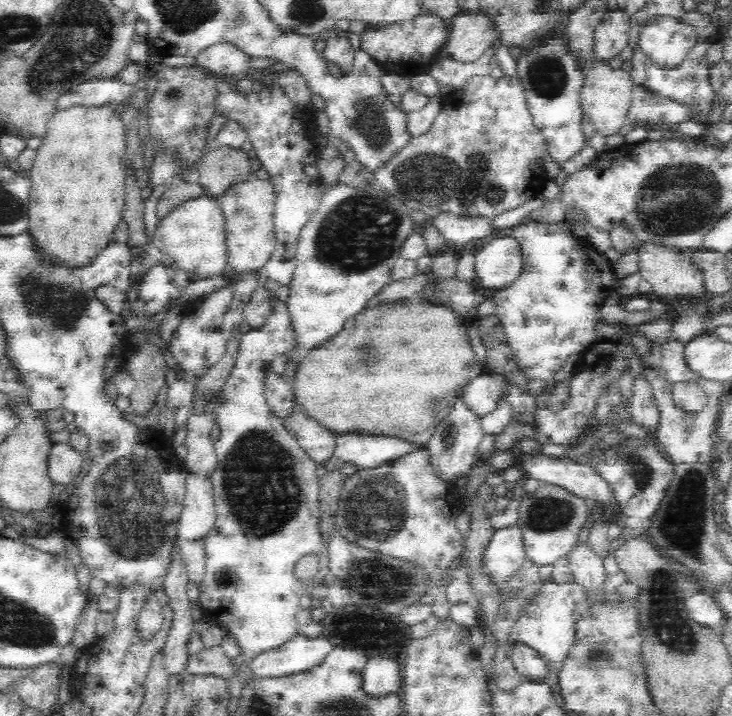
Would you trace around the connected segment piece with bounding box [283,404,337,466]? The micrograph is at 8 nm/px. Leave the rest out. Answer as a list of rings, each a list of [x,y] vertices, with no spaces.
[[[294,405],[293,413],[283,423],[317,466],[334,457],[337,435],[308,417],[300,405]]]

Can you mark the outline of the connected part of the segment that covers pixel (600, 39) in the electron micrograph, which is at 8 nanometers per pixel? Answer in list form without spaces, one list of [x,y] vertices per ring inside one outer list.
[[[622,9],[609,11],[594,34],[594,53],[600,63],[608,63],[630,46],[629,14]]]

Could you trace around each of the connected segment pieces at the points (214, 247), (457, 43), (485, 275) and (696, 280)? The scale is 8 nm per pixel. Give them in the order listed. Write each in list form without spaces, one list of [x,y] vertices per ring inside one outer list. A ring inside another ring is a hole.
[[[212,197],[189,199],[158,222],[151,245],[159,248],[171,264],[196,279],[227,275],[228,255],[224,246],[225,218],[220,203]]]
[[[482,6],[476,11],[463,11],[449,25],[449,41],[444,48],[454,62],[474,63],[494,44],[495,24]]]
[[[496,236],[487,242],[483,242],[474,254],[474,269],[476,279],[484,288],[488,288],[488,294],[508,288],[522,271],[522,253],[517,242],[508,236]]]
[[[642,242],[635,250],[639,256],[639,273],[641,278],[651,284],[655,296],[660,299],[684,298],[700,299],[706,297],[703,269],[695,262],[691,251],[679,246],[662,246],[656,242]]]

